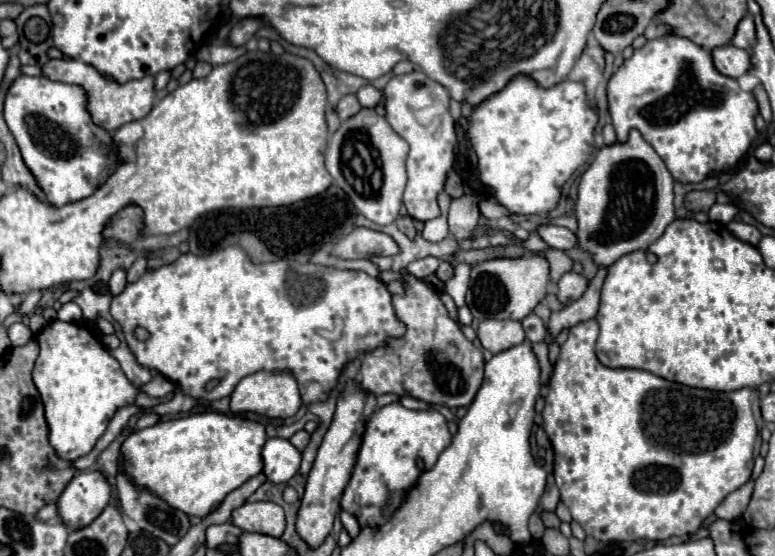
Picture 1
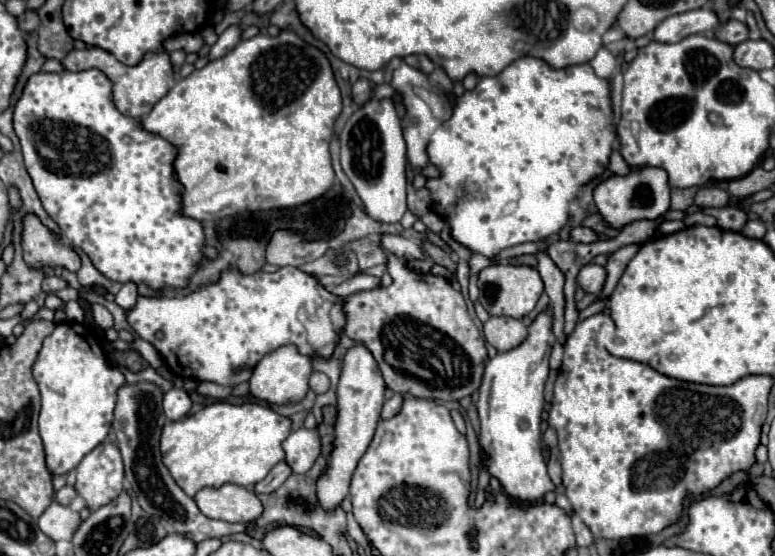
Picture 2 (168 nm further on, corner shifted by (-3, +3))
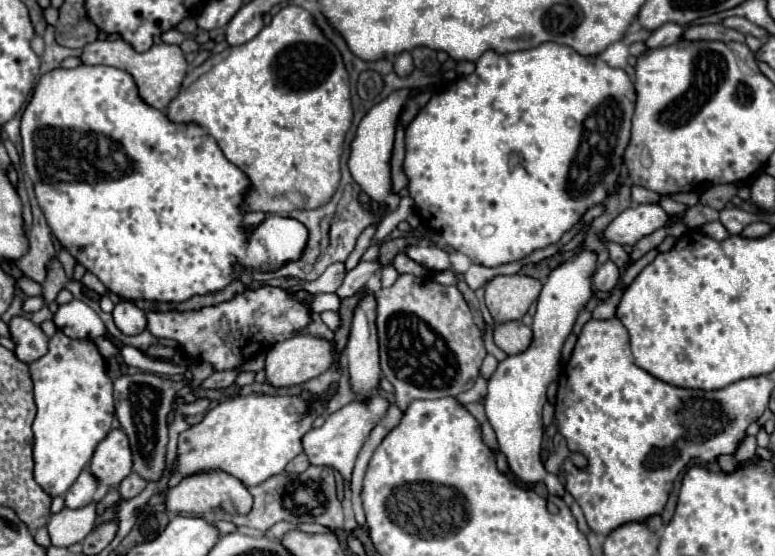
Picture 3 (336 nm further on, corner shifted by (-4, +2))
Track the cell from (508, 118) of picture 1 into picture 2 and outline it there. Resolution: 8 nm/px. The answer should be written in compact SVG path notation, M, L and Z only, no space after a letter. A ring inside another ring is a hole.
M523 56L511 62L503 72L497 76L483 76L479 78L477 86L473 90L465 90L463 96L455 100L453 106L453 116L443 122L429 138L427 144L427 158L433 166L439 168L439 178L427 178L425 188L431 194L431 212L437 212L441 218L451 228L451 236L471 252L483 254L487 258L497 256L501 250L523 244L523 242L537 242L545 240L551 234L557 234L569 220L569 206L577 198L577 192L581 186L587 182L599 178L603 170L609 166L609 156L613 152L613 142L617 138L617 128L615 128L615 116L613 116L613 102L611 102L611 90L609 90L609 80L599 78L595 70L589 64L577 64L577 66L567 66L567 68L553 68L541 58L533 56Z

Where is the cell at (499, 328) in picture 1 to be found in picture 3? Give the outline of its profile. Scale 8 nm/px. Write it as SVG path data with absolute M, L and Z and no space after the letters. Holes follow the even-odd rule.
M522 321L498 323L494 327L494 343L508 355L526 351L530 341L532 341L532 329L526 327Z

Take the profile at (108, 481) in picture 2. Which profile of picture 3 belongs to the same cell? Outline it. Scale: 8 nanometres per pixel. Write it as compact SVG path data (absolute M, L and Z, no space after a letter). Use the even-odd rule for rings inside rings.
M122 429L110 431L108 437L100 441L88 469L96 477L96 481L100 485L106 485L108 489L118 485L132 473L132 453L128 437L124 437Z

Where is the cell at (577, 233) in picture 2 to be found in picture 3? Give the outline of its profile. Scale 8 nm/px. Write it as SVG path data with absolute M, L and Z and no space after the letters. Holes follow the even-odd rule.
M660 205L628 207L604 229L604 239L620 245L634 245L640 237L664 227L666 221L668 213Z

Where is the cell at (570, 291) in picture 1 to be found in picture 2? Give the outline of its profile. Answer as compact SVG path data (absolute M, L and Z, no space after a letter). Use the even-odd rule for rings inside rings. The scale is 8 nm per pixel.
M587 264L585 268L581 268L581 272L577 276L577 282L579 282L579 286L585 292L599 294L603 290L605 278L607 278L607 270L603 266L599 266L599 264Z

